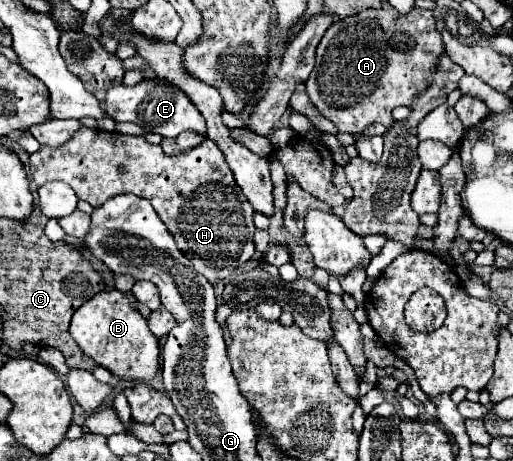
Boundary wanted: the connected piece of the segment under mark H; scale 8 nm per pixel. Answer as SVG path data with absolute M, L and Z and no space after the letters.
M78 129L70 141L64 145L52 149L52 147L40 147L34 155L30 155L30 171L36 181L36 185L44 185L48 181L64 181L68 183L78 199L88 201L92 207L100 207L104 201L108 201L114 195L120 193L138 193L138 197L144 197L152 203L158 217L164 221L164 225L170 229L178 249L190 257L194 269L202 273L210 283L216 283L220 279L226 279L240 263L246 263L254 255L254 209L244 197L242 189L236 185L232 171L228 169L228 163L224 159L224 153L220 147L206 139L198 147L180 153L180 155L166 155L160 145L148 143L144 137L130 137L120 135L116 131L108 133L102 129Z

